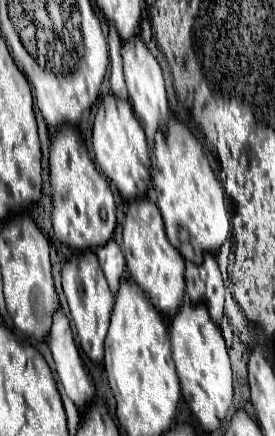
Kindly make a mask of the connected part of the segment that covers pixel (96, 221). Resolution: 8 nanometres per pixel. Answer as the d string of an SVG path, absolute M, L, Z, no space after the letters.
M61 126L51 140L49 176L53 188L53 230L55 236L75 250L103 246L115 230L115 200L103 174L97 172L81 136L73 126Z

